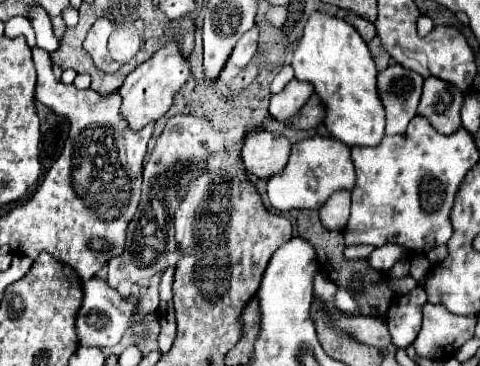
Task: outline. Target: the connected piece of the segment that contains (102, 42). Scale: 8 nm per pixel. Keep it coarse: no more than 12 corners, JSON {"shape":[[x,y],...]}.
{"shape":[[105,18],[103,34],[97,34],[93,62],[103,72],[117,72],[121,64],[107,54],[107,38],[113,32]]}

